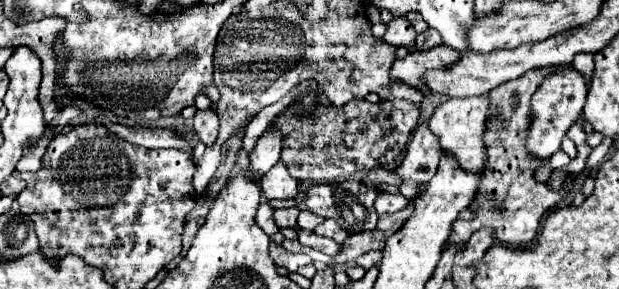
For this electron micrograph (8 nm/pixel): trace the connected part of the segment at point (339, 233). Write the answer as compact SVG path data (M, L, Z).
M325 220L323 224L319 224L319 226L315 228L315 234L317 234L317 236L331 238L331 240L335 240L337 244L341 244L341 242L345 240L345 236L347 236L347 232L345 232L335 220Z

